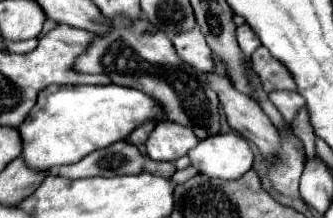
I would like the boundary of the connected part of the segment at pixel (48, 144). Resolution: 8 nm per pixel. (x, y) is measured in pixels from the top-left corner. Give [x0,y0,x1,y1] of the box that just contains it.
[17,84,165,172]

